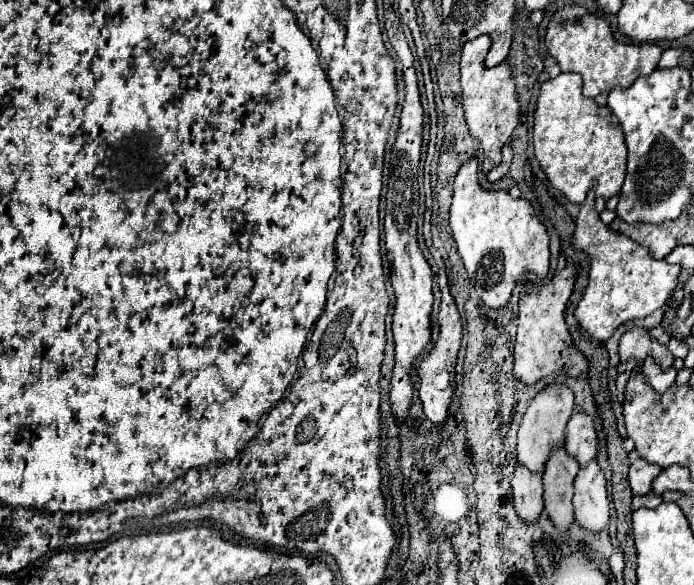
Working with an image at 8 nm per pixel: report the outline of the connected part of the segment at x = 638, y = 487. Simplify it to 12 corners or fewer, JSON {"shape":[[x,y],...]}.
{"shape":[[637,458],[629,468],[633,494],[649,494],[661,466]]}

